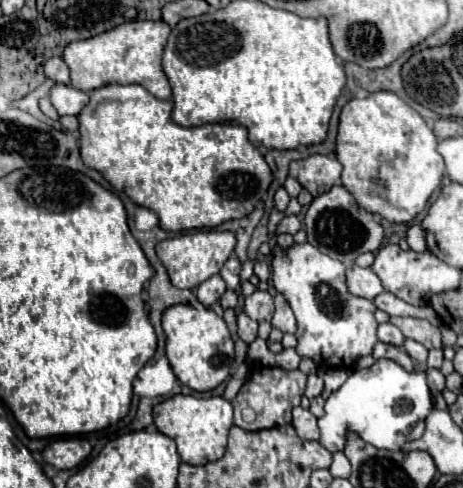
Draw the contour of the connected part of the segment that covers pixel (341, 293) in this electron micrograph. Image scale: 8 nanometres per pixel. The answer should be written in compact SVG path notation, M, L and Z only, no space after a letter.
M292 245L286 253L274 247L272 283L290 303L298 329L296 353L312 359L318 367L352 367L360 357L370 355L376 337L376 305L368 299L356 297L346 287L346 267L332 257L326 257L314 245Z

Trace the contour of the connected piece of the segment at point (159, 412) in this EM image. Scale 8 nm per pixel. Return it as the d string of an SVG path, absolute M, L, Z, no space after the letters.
M174 395L154 407L154 425L160 433L176 441L182 463L206 465L224 455L228 431L234 425L234 413L230 401L224 397L200 399L194 395Z

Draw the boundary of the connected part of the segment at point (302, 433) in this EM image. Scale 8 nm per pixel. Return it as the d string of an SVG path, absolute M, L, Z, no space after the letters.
M294 407L292 411L292 425L298 433L298 437L306 439L306 441L316 441L318 439L318 425L316 425L316 417L302 407Z

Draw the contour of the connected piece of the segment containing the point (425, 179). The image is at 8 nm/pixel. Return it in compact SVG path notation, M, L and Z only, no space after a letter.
M378 91L364 99L350 99L340 113L336 157L342 163L342 185L362 209L392 223L414 221L430 195L440 189L444 161L436 147L434 131L396 93Z

